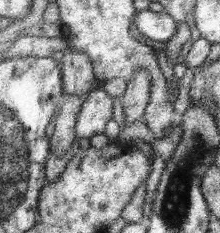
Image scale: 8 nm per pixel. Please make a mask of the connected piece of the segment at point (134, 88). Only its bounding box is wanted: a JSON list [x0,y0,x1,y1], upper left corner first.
[120,67,151,125]

